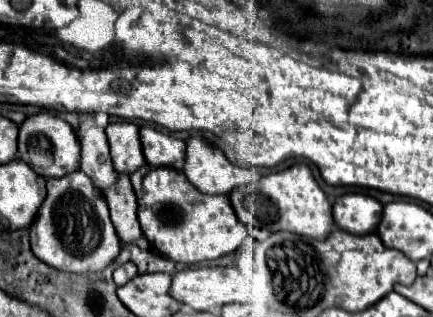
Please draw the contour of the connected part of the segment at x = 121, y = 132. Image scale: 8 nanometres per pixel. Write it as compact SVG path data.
M112 122L106 126L110 156L116 172L134 172L144 164L138 126L130 122Z

